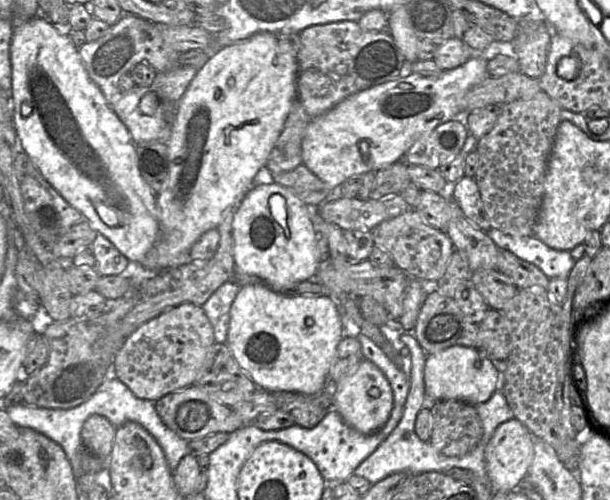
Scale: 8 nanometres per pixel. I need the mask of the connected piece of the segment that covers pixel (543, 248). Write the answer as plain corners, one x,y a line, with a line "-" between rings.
494,228
486,235
497,247
533,264
549,279
567,279
576,263
569,251
552,249
535,236
513,237

